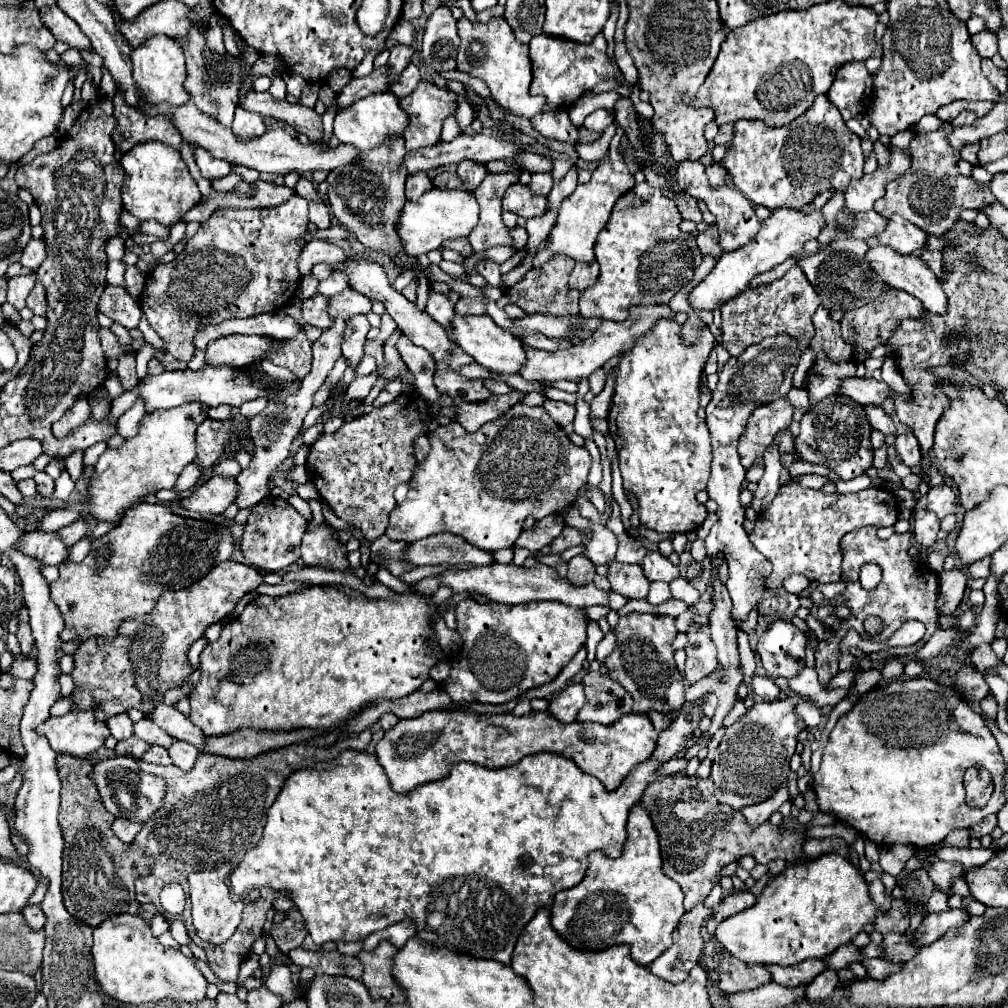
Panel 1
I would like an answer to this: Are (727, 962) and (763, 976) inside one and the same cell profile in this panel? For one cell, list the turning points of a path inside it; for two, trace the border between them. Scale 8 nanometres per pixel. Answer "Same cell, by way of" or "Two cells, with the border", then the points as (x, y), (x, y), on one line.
Same cell, by way of (744, 972)

